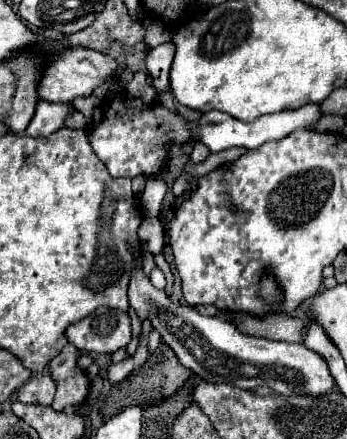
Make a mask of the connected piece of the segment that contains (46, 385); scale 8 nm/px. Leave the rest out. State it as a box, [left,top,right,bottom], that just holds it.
[17,374,55,406]

